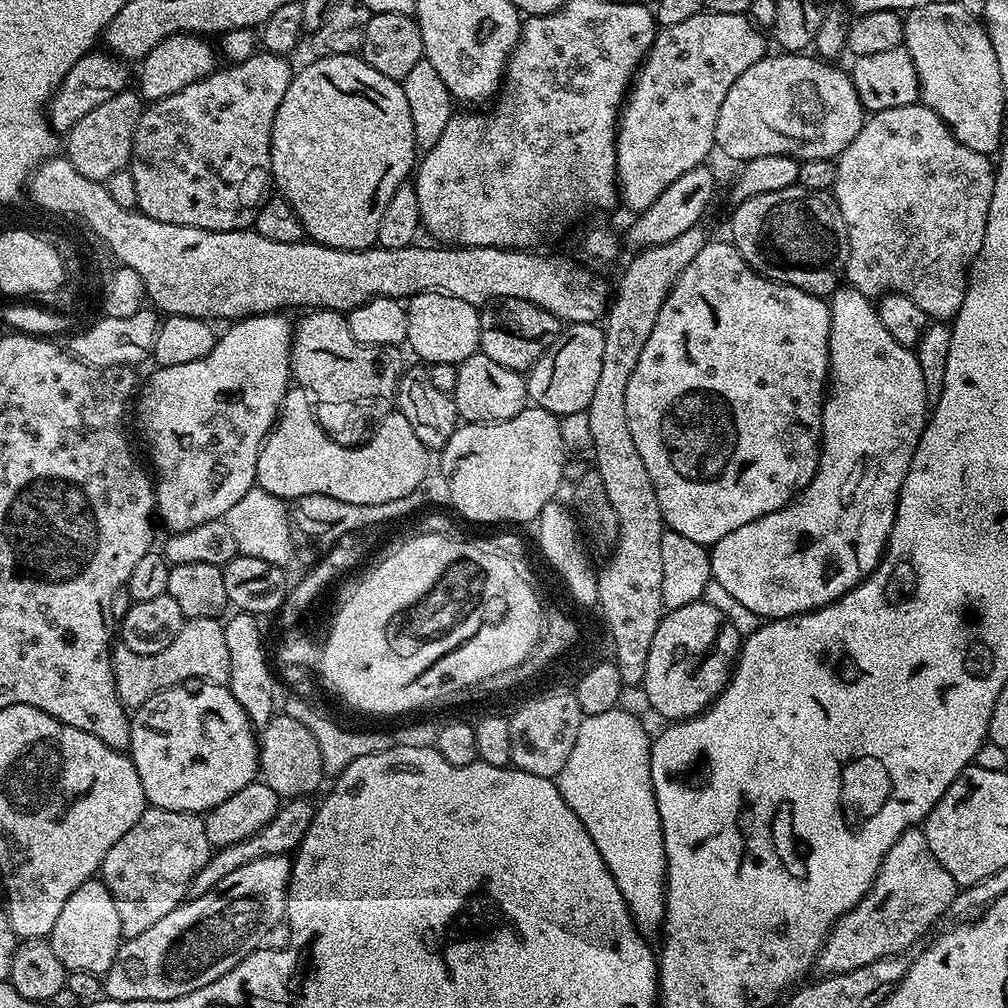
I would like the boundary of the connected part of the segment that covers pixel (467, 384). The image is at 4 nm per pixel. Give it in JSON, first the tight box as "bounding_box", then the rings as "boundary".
{"bounding_box":[450,354,529,424],"boundary":[[[477,354],[463,360],[458,365],[456,373],[458,374],[458,382],[450,395],[456,402],[456,409],[461,421],[470,424],[497,424],[503,420],[514,418],[529,403],[528,385],[525,377],[506,366],[498,366],[498,362],[486,358],[483,354]]]}

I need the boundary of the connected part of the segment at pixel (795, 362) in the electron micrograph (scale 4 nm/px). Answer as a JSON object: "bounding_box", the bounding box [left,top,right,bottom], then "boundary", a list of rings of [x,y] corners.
{"bounding_box":[626,239,830,546],"boundary":[[[713,239],[702,246],[694,262],[682,271],[666,302],[662,302],[662,310],[658,310],[658,322],[654,322],[654,330],[626,385],[626,422],[630,422],[634,446],[638,446],[638,455],[646,466],[646,474],[650,474],[650,482],[654,482],[658,506],[664,515],[665,525],[671,531],[705,546],[717,544],[726,538],[726,534],[734,534],[738,526],[746,526],[746,522],[754,522],[786,506],[796,499],[801,488],[810,483],[820,461],[820,431],[828,384],[829,342],[830,310],[825,297],[766,278],[746,263],[731,242],[724,241],[723,244],[722,241]]]}

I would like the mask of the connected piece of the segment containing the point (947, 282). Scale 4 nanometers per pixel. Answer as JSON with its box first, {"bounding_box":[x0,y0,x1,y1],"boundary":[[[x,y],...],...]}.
{"bounding_box":[831,102,996,322],"boundary":[[[922,102],[910,106],[894,106],[894,110],[882,110],[871,113],[865,119],[862,130],[850,146],[835,161],[836,182],[832,185],[831,195],[836,197],[838,210],[842,210],[842,218],[846,222],[848,231],[848,261],[844,275],[847,283],[857,288],[869,298],[879,298],[887,292],[897,292],[910,298],[910,302],[926,313],[936,322],[951,322],[955,320],[958,310],[962,306],[964,291],[968,285],[968,271],[972,269],[973,262],[978,258],[978,250],[982,250],[982,238],[986,238],[986,222],[990,214],[990,198],[994,198],[994,182],[996,170],[993,161],[987,156],[970,150],[970,146],[962,146],[958,138],[954,138],[952,131]]]}

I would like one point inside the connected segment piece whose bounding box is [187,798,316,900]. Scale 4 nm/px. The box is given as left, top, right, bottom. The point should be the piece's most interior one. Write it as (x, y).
(283, 834)

